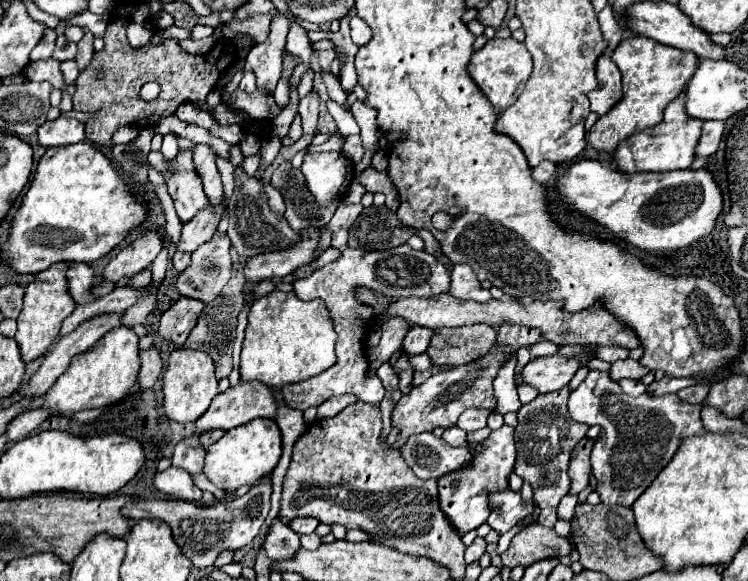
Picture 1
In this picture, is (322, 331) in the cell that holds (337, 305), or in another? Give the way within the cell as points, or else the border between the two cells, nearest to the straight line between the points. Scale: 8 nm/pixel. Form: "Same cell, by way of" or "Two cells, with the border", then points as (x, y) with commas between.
Two cells, with the border (324, 371), (333, 367), (333, 364), (336, 364), (337, 361), (335, 354), (337, 333), (333, 326), (332, 316), (321, 299), (301, 300), (297, 296)

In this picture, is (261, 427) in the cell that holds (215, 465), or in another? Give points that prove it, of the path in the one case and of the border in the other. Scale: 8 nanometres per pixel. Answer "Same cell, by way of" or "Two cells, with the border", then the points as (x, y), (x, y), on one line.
Same cell, by way of (222, 455), (253, 443)

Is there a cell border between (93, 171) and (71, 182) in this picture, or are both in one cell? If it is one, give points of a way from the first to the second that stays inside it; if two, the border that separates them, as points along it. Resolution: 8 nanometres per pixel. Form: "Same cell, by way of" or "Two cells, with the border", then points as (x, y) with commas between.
Same cell, by way of (81, 176)

